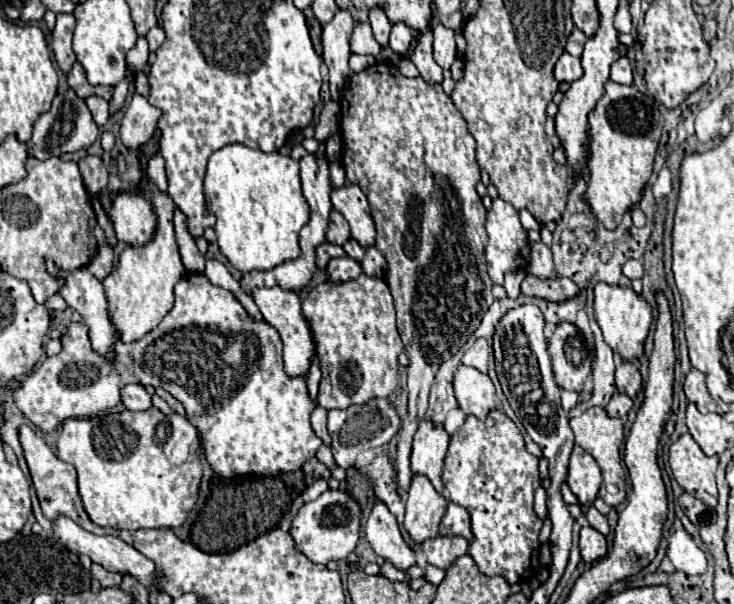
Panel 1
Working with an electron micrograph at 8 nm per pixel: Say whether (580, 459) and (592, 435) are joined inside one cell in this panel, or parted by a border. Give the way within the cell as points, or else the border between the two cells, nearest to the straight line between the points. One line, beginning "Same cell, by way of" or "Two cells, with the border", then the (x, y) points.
Two cells, with the border (576, 444), (581, 445), (585, 451), (588, 451), (601, 468), (603, 482), (601, 483), (598, 496)

